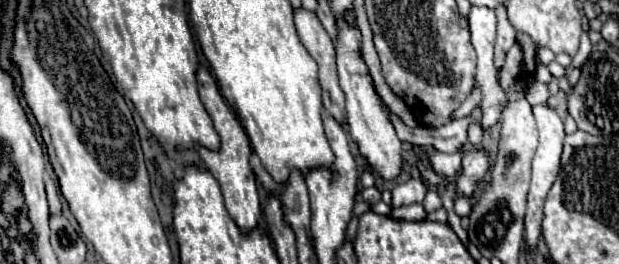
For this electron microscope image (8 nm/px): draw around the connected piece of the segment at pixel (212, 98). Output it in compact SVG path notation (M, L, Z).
M200 68L198 70L198 92L200 92L200 100L206 108L206 112L210 114L212 122L214 122L214 128L216 132L220 134L220 140L222 140L222 146L218 152L212 152L208 148L200 148L200 158L206 166L206 170L216 178L216 182L220 184L222 188L222 194L224 194L224 202L226 202L226 208L230 212L230 216L234 218L236 226L248 234L252 232L258 224L260 224L260 216L262 216L262 206L260 206L260 194L258 194L258 184L256 184L256 178L254 178L254 172L248 164L248 158L250 158L250 140L242 128L242 124L238 122L236 114L228 108L228 104L224 102L224 98L220 96L218 92L218 86L214 82L214 78L210 76L208 70Z

